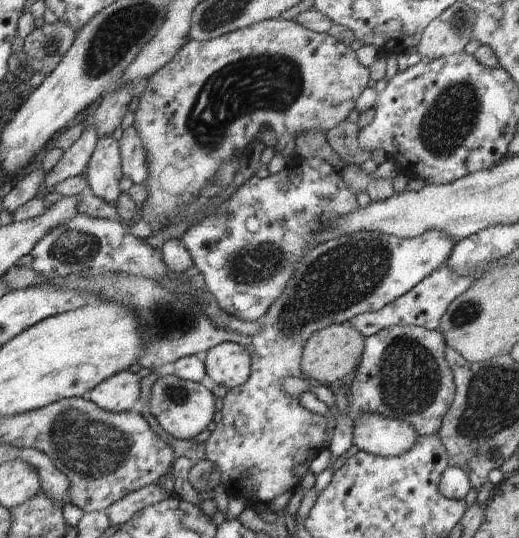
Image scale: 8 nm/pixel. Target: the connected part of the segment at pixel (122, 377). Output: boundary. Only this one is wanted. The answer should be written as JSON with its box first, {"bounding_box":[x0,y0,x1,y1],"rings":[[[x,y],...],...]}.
{"bounding_box":[82,368,139,412],"rings":[[[135,368],[123,370],[102,381],[82,398],[110,412],[128,412],[138,408],[139,382]]]}

